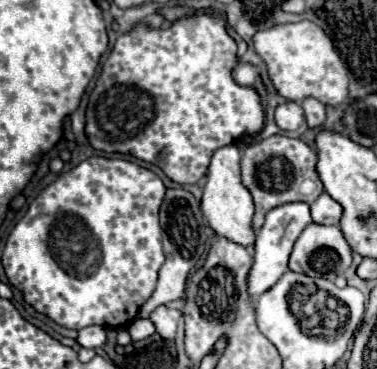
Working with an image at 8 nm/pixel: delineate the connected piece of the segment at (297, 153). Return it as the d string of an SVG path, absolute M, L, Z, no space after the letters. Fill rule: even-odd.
M271 136L265 140L259 140L255 144L249 144L243 150L241 156L241 182L251 192L255 202L255 216L253 216L253 230L259 230L263 226L265 214L271 208L277 208L287 202L307 202L311 204L323 190L323 184L315 172L315 150L309 148L299 138L289 136ZM305 184L311 186L311 190L305 192Z

